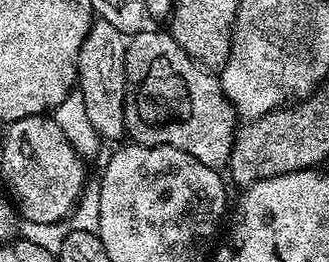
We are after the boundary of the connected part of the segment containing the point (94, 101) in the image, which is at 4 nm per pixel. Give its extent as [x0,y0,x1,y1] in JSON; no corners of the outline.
[78,19,129,141]

